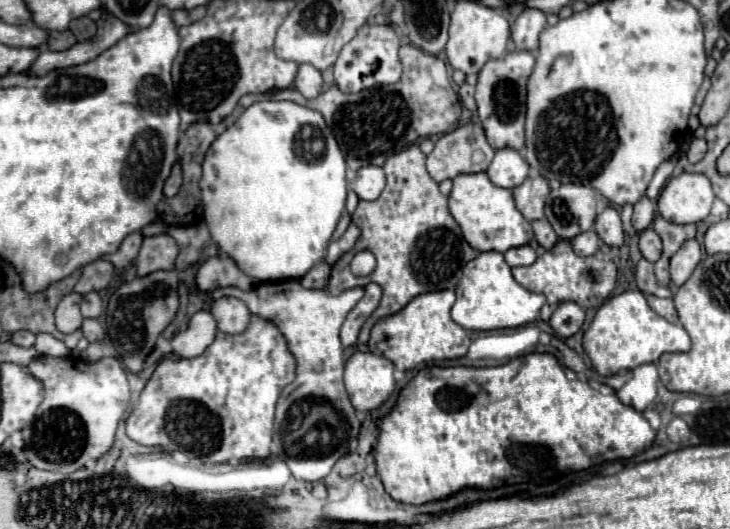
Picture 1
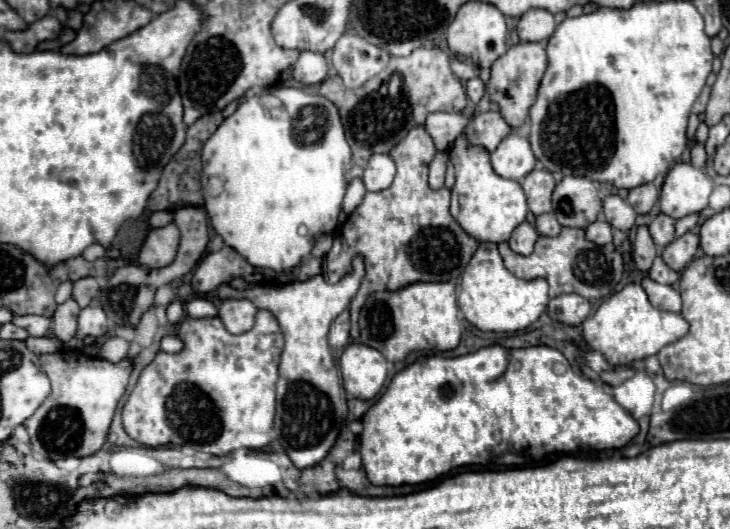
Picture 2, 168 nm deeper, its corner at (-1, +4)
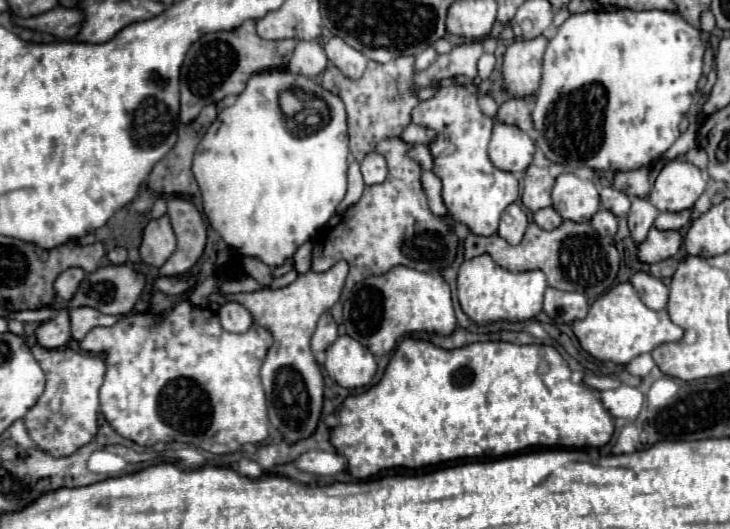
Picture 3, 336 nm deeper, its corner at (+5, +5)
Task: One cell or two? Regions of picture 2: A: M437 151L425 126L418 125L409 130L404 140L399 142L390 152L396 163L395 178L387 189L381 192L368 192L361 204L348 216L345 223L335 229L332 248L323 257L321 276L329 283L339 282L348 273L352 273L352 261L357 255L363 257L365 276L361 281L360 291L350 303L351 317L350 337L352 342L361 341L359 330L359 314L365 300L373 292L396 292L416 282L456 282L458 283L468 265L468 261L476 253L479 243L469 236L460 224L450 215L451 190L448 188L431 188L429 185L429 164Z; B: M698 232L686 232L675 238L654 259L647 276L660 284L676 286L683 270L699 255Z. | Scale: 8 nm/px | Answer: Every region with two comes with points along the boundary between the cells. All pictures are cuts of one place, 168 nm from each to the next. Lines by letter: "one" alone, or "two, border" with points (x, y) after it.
A: one
B: two, border (660, 253), (663, 261), (680, 273)

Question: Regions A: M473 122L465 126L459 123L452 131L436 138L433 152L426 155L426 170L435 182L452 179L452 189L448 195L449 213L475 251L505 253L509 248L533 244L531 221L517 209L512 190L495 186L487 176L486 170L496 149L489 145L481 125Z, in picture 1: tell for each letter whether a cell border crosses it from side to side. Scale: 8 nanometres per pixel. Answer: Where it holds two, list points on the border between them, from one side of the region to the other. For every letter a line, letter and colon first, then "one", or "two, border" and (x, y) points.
A: two, border (485, 172), (464, 172), (451, 178)

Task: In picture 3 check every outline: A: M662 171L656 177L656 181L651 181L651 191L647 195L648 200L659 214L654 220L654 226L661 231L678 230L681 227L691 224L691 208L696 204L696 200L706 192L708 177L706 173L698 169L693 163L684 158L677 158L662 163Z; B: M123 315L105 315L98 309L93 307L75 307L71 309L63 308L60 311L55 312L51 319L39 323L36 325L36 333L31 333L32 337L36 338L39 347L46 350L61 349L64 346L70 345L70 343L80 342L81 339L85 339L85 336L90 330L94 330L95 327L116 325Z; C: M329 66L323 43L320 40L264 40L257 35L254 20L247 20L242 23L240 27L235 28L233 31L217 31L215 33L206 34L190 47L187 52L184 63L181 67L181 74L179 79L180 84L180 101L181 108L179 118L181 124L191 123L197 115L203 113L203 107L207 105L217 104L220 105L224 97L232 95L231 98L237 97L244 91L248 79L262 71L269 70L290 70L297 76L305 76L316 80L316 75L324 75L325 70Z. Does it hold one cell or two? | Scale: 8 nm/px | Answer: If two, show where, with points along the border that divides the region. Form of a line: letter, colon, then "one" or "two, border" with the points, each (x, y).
A: two, border (690, 209), (674, 211), (659, 212)
B: two, border (69, 310), (70, 339), (72, 342)
C: two, border (297, 40), (286, 63), (286, 68)

